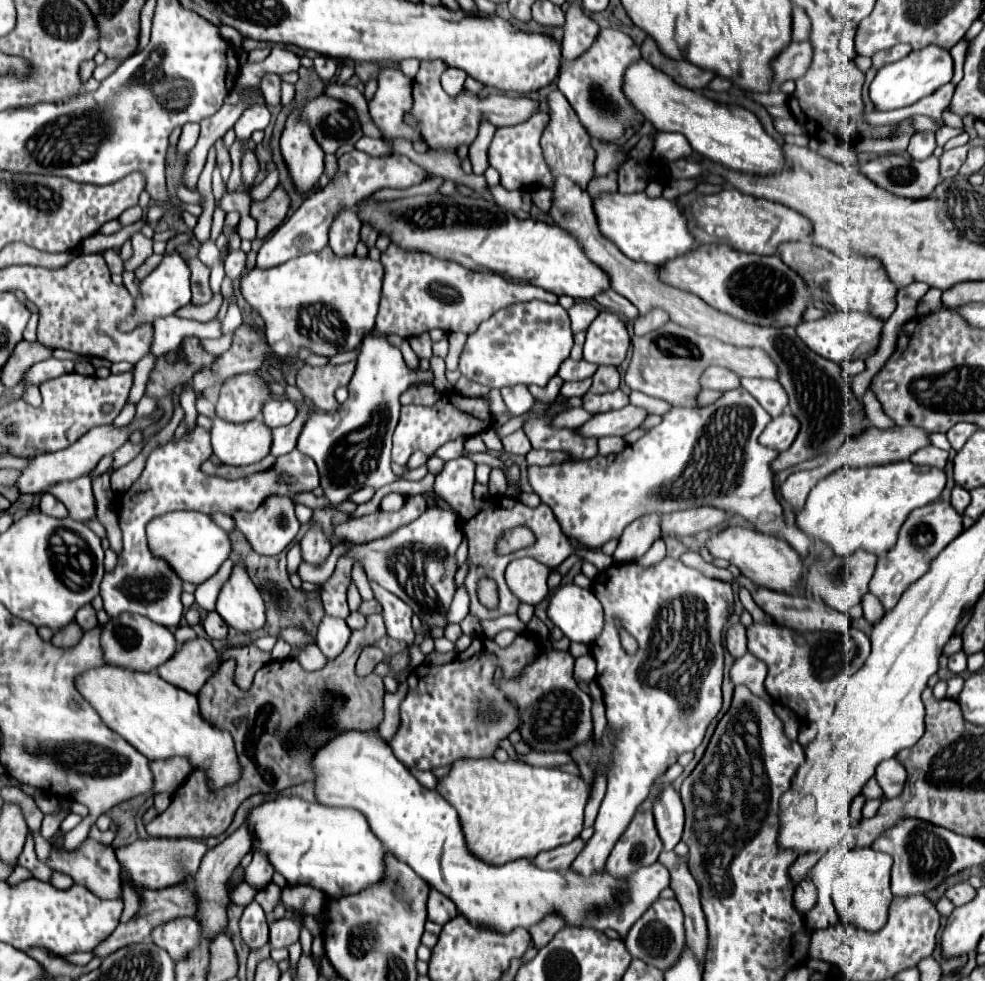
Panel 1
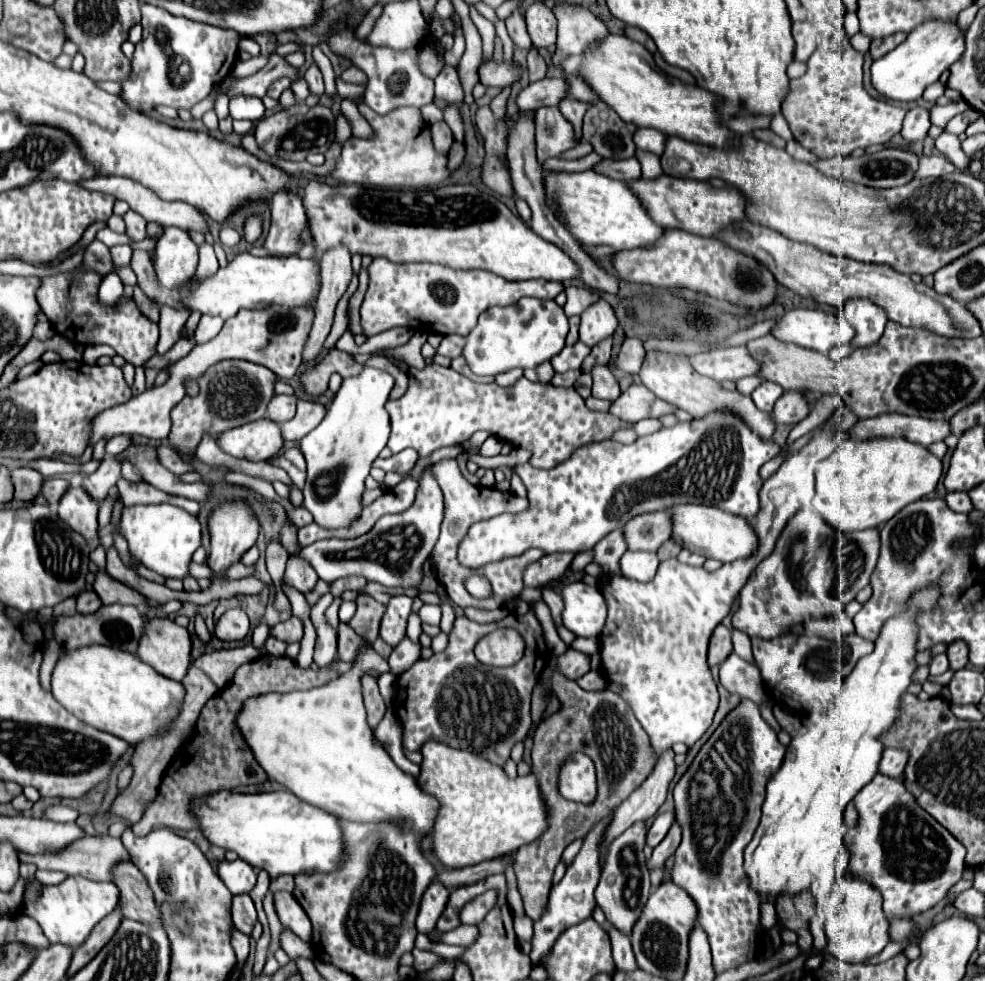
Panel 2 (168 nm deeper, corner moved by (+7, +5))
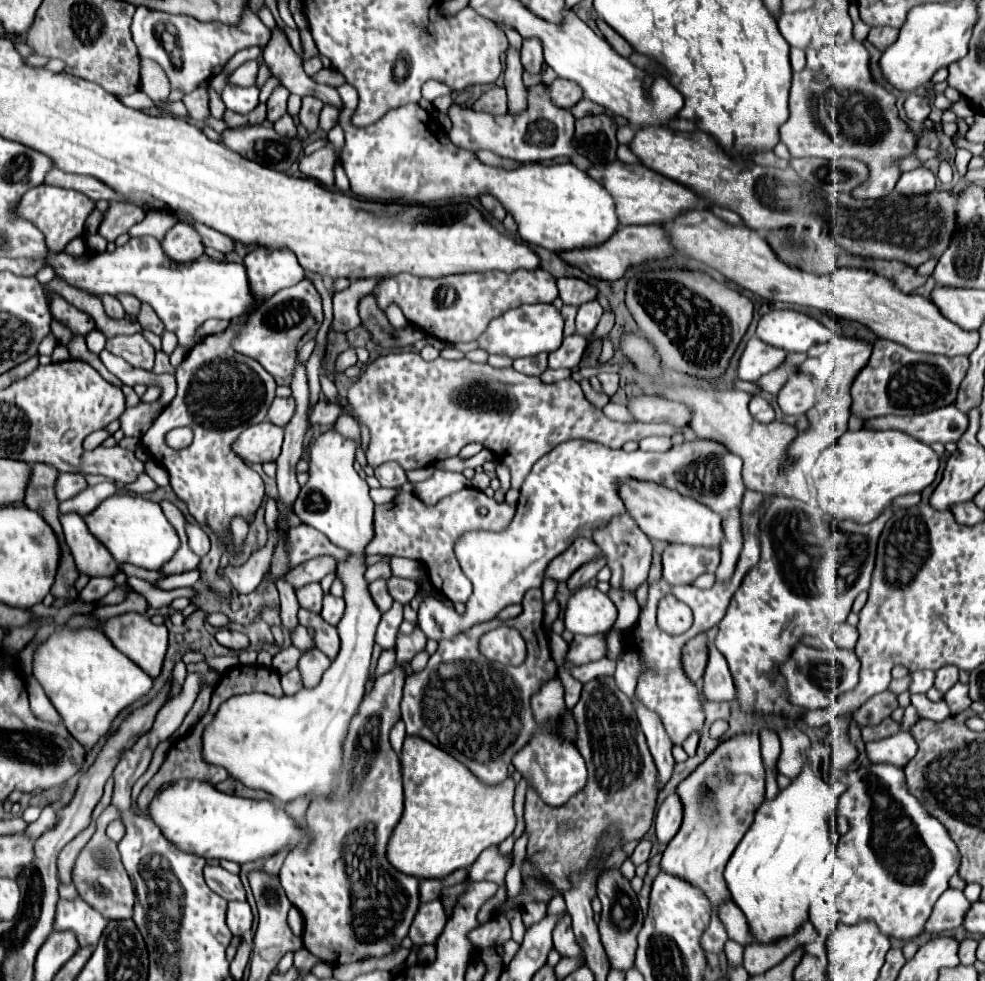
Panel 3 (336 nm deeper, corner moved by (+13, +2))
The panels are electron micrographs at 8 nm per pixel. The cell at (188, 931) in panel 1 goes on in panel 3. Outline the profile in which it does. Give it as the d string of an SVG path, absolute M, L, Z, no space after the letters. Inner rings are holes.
M108 806L100 818L96 820L96 832L90 838L90 842L86 844L86 848L82 848L82 852L76 858L76 864L72 868L72 882L78 890L78 896L90 904L94 910L98 910L106 920L122 920L122 918L130 918L132 914L132 906L134 906L134 888L132 882L120 862L120 854L116 848L116 842L110 840L106 836L106 826L108 822L118 818L118 810L114 810L114 806Z

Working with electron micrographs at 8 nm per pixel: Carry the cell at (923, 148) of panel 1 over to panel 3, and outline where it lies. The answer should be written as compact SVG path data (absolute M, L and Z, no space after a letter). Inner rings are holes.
M912 92L904 102L904 110L910 120L926 120L930 114L930 98L924 92Z

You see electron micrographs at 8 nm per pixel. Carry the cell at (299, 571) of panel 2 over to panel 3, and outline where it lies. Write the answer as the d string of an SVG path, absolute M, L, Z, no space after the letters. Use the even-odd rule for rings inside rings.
M310 584L310 586L304 586L302 590L298 590L298 602L302 608L310 610L310 612L316 612L320 614L322 610L322 586L320 584Z

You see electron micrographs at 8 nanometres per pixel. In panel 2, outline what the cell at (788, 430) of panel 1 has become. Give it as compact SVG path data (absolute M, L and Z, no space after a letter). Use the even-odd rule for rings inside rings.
M788 391L776 401L770 417L776 425L796 425L808 413L810 413L808 403L804 403L804 399L800 399L800 393L798 391Z

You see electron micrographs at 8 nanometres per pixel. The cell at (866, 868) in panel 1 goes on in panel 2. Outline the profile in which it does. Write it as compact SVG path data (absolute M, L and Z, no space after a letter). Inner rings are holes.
M852 873L844 875L840 883L836 883L828 903L824 905L826 913L826 935L828 935L828 953L838 957L844 963L862 963L864 959L880 953L890 937L888 937L888 919L882 909L882 897L872 883L866 883Z

